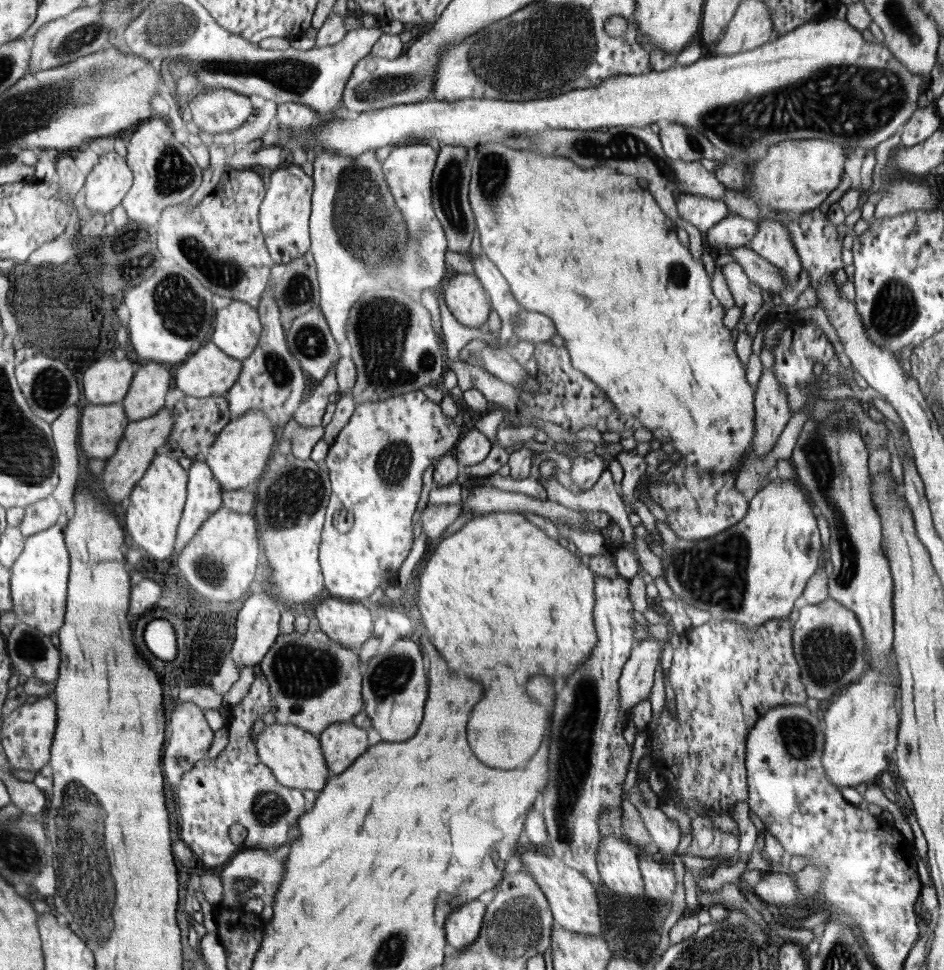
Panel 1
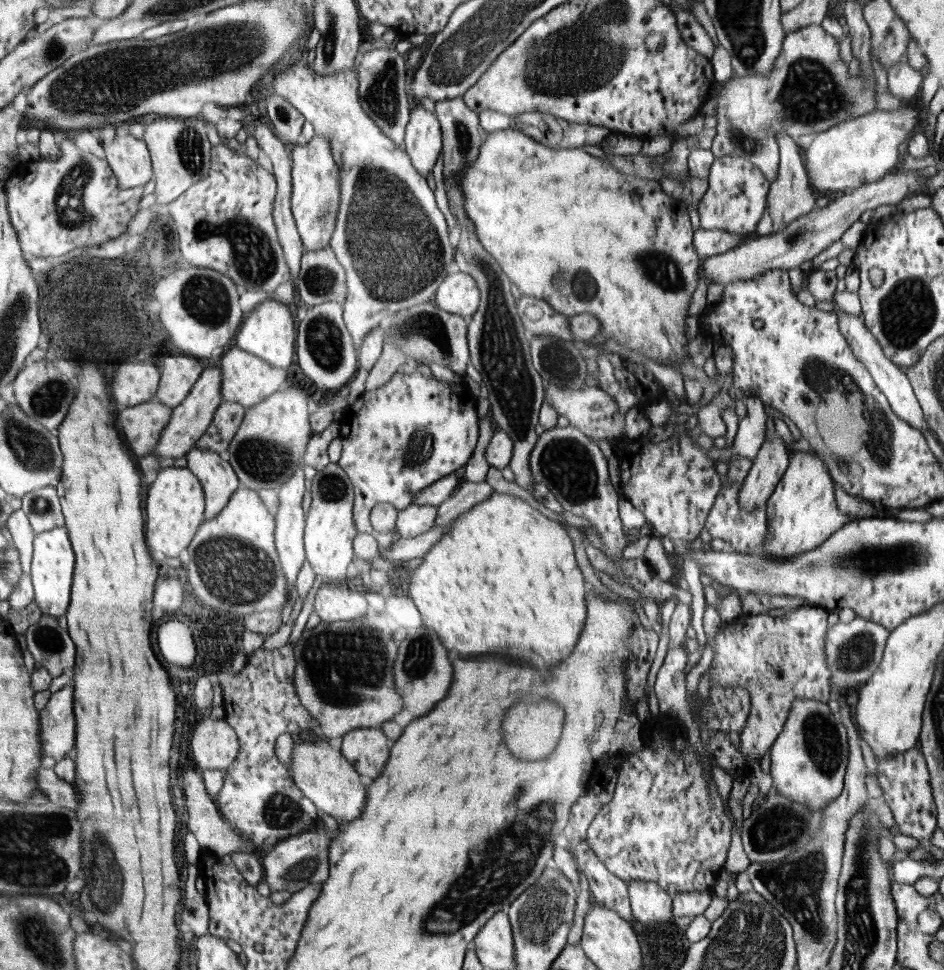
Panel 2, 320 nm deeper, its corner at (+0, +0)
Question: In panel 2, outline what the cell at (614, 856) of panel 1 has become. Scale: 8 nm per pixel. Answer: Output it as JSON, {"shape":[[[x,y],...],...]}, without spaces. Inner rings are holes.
{"shape":[[[631,880],[628,882],[633,918],[638,925],[649,922],[668,922],[673,916],[673,900],[656,882]]]}

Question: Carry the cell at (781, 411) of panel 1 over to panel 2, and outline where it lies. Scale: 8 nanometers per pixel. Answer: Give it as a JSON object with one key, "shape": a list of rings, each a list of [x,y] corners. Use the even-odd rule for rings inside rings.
{"shape":[[[777,434],[772,439],[765,438],[739,490],[738,502],[744,510],[752,512],[766,506],[784,476],[790,457],[791,450]]]}

